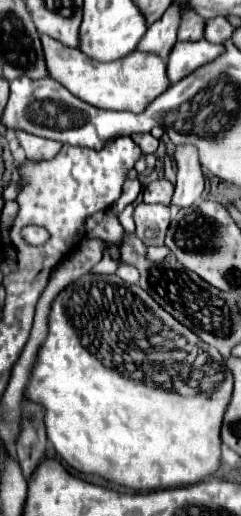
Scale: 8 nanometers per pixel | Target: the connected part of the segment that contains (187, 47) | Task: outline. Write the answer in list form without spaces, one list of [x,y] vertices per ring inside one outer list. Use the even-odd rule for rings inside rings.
[[[196,40],[196,42],[176,42],[172,48],[172,54],[168,58],[166,74],[168,80],[174,84],[188,74],[192,74],[196,68],[212,62],[218,54],[224,52],[224,46],[216,46],[208,40]]]

